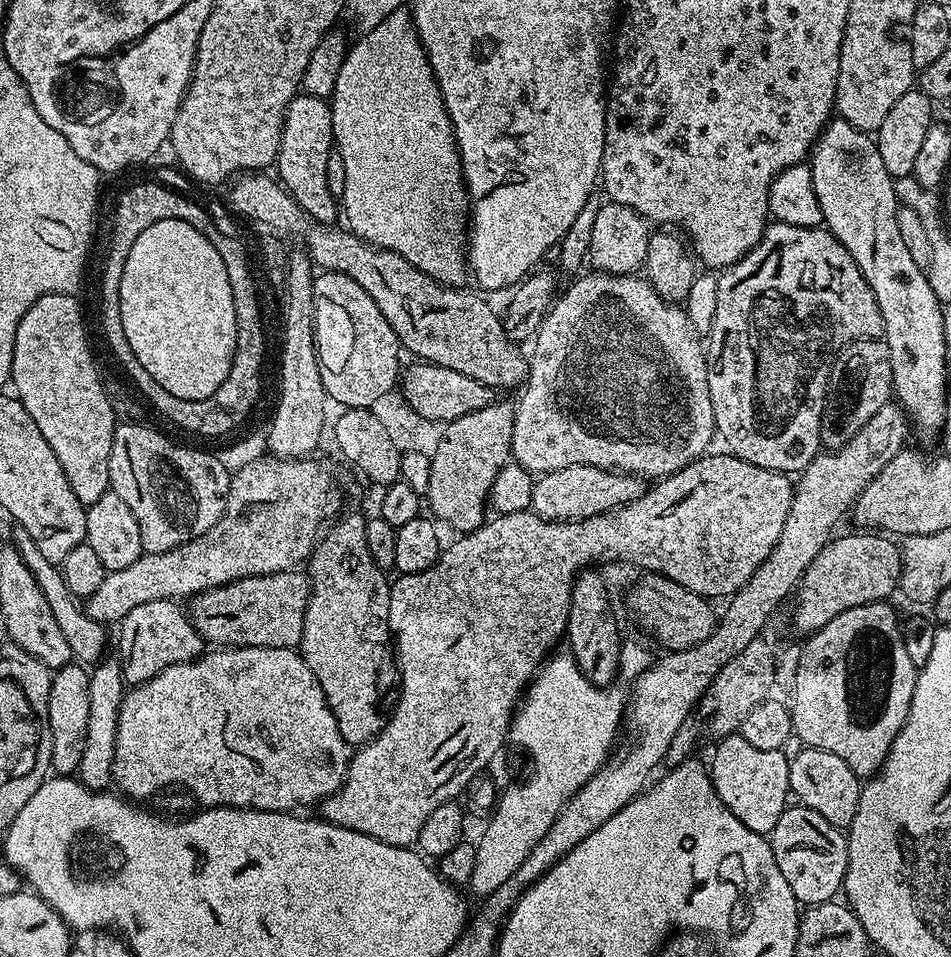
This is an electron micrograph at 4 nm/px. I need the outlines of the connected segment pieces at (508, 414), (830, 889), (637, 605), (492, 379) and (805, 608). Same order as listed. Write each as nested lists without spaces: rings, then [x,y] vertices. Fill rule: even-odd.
[[[499,400],[482,410],[447,421],[442,442],[431,456],[427,507],[428,504],[432,507],[431,515],[437,521],[448,520],[449,526],[457,528],[455,531],[460,534],[473,532],[484,523],[490,486],[494,486],[498,470],[509,463],[512,454],[512,424],[516,420],[516,410],[511,403]]]
[[[803,806],[785,807],[770,834],[774,850],[774,862],[786,877],[794,898],[801,906],[826,904],[844,886],[844,875],[848,869],[848,838],[841,829],[836,828],[822,814]]]
[[[648,574],[628,592],[628,608],[636,615],[636,620],[668,652],[693,648],[709,640],[718,625],[718,616],[712,613],[707,599],[696,592],[678,586],[678,582],[666,580],[662,576]]]
[[[248,174],[235,181],[237,184],[232,192],[233,208],[240,210],[242,215],[249,216],[250,219],[257,220],[268,228],[273,228],[280,236],[297,236],[298,239],[304,240],[303,251],[307,253],[317,269],[341,272],[354,278],[354,282],[358,282],[358,286],[362,286],[362,290],[366,290],[366,294],[374,298],[374,306],[378,306],[378,310],[382,310],[382,318],[390,322],[390,330],[394,330],[394,334],[400,339],[400,347],[405,353],[413,352],[416,355],[413,357],[420,362],[458,370],[458,374],[466,374],[494,390],[516,387],[519,389],[527,381],[529,357],[523,356],[516,349],[519,348],[517,341],[508,337],[501,313],[499,311],[496,313],[483,300],[485,299],[483,295],[475,296],[472,292],[466,292],[466,288],[462,286],[441,284],[439,280],[430,278],[398,254],[367,244],[365,240],[360,240],[353,232],[343,227],[317,224],[302,211],[296,199],[273,177],[272,181],[270,177],[264,175],[268,174]]]
[[[864,530],[857,536],[839,536],[829,540],[818,558],[810,562],[795,589],[796,609],[792,612],[792,624],[803,634],[816,632],[848,608],[887,601],[888,595],[897,591],[901,549],[895,539]]]

